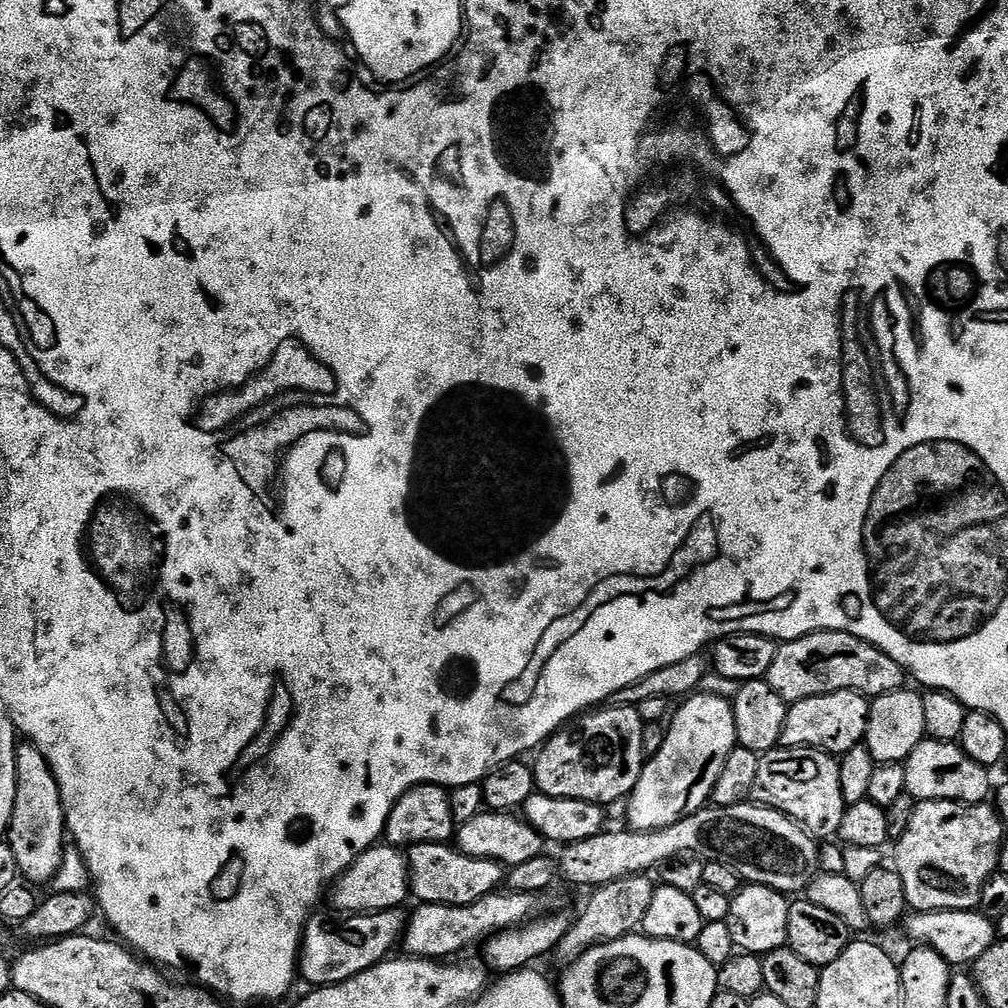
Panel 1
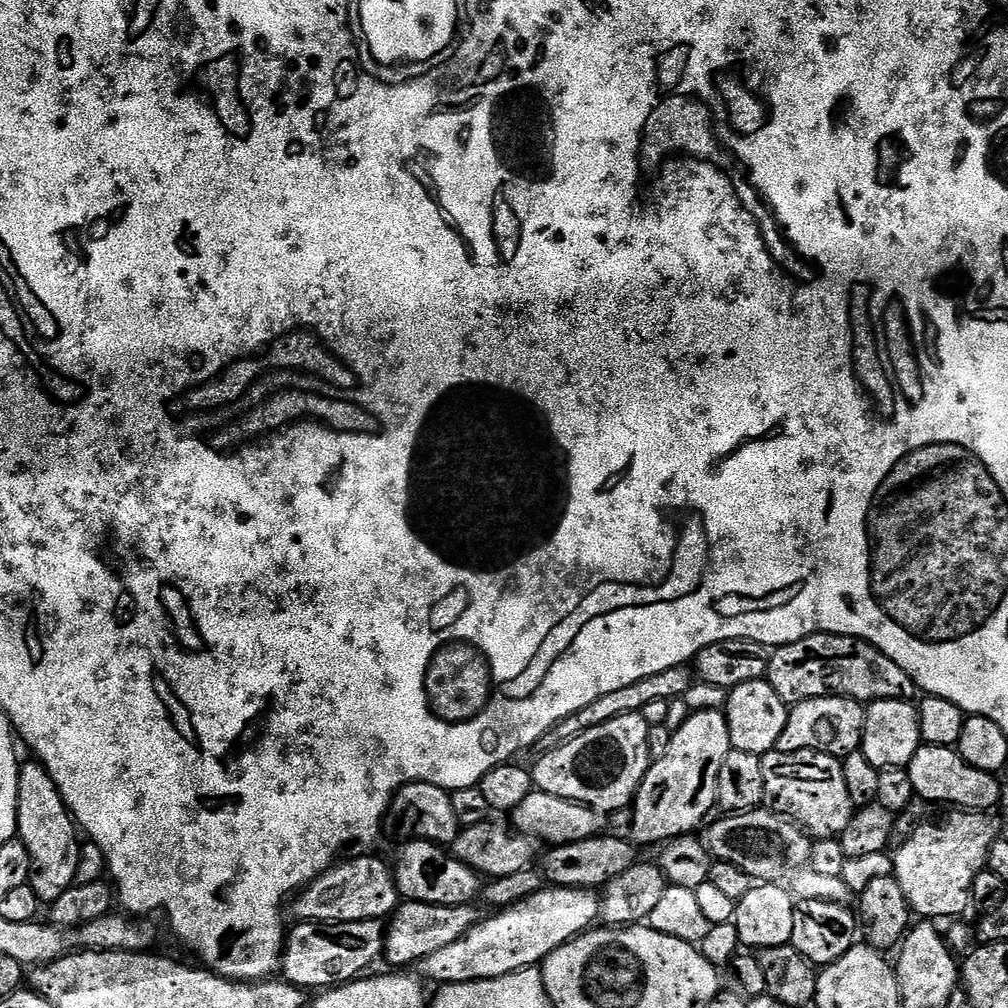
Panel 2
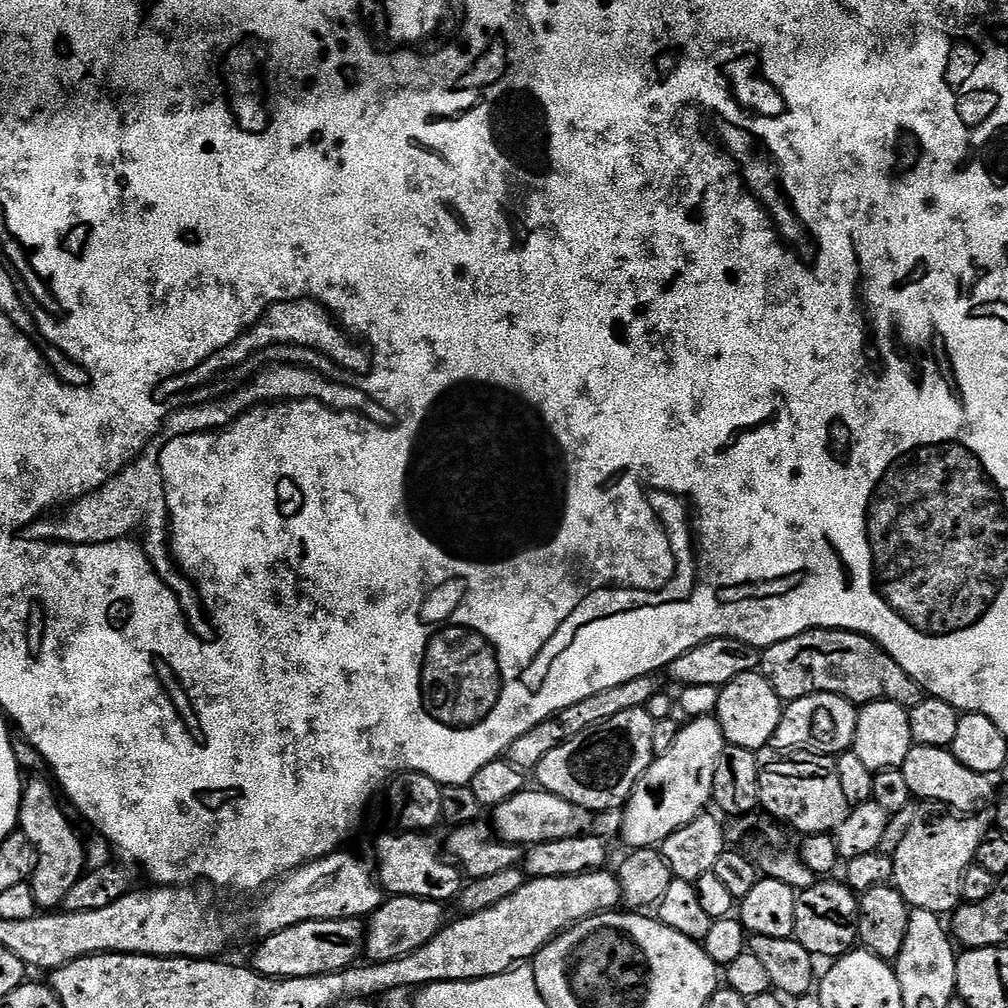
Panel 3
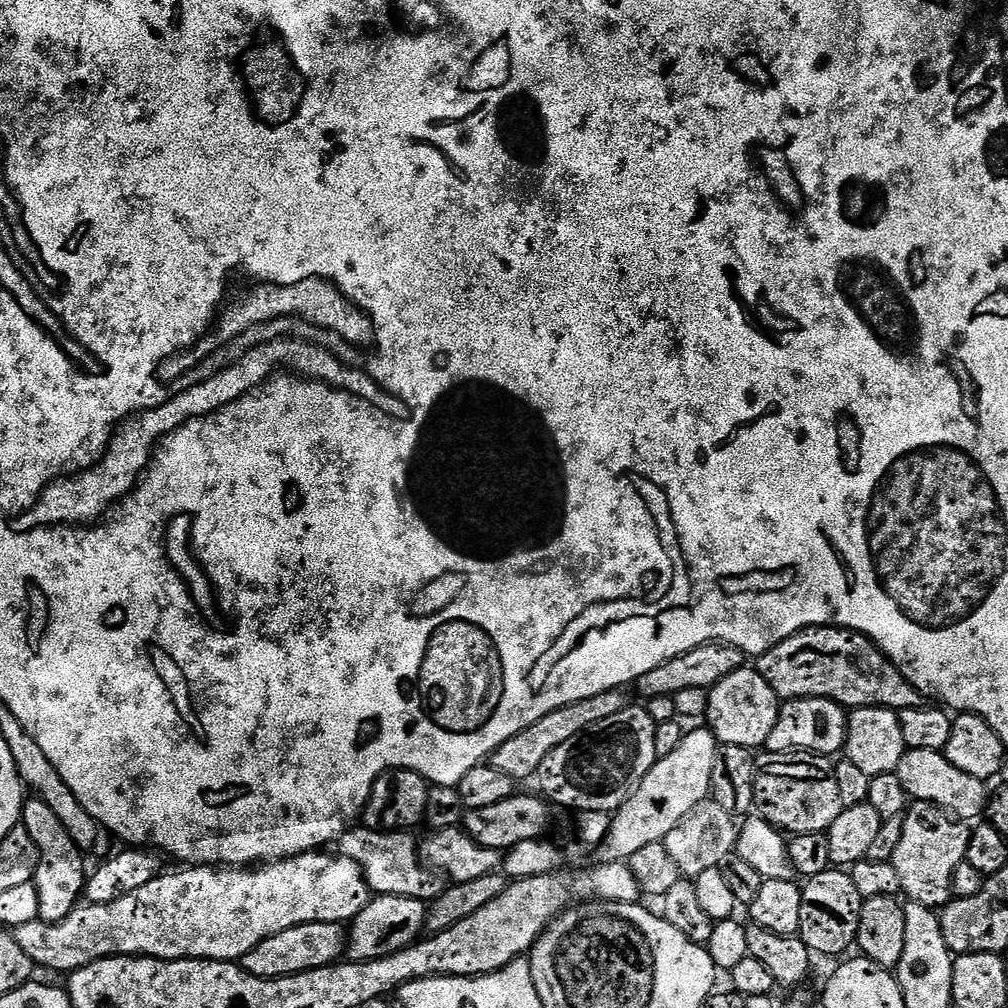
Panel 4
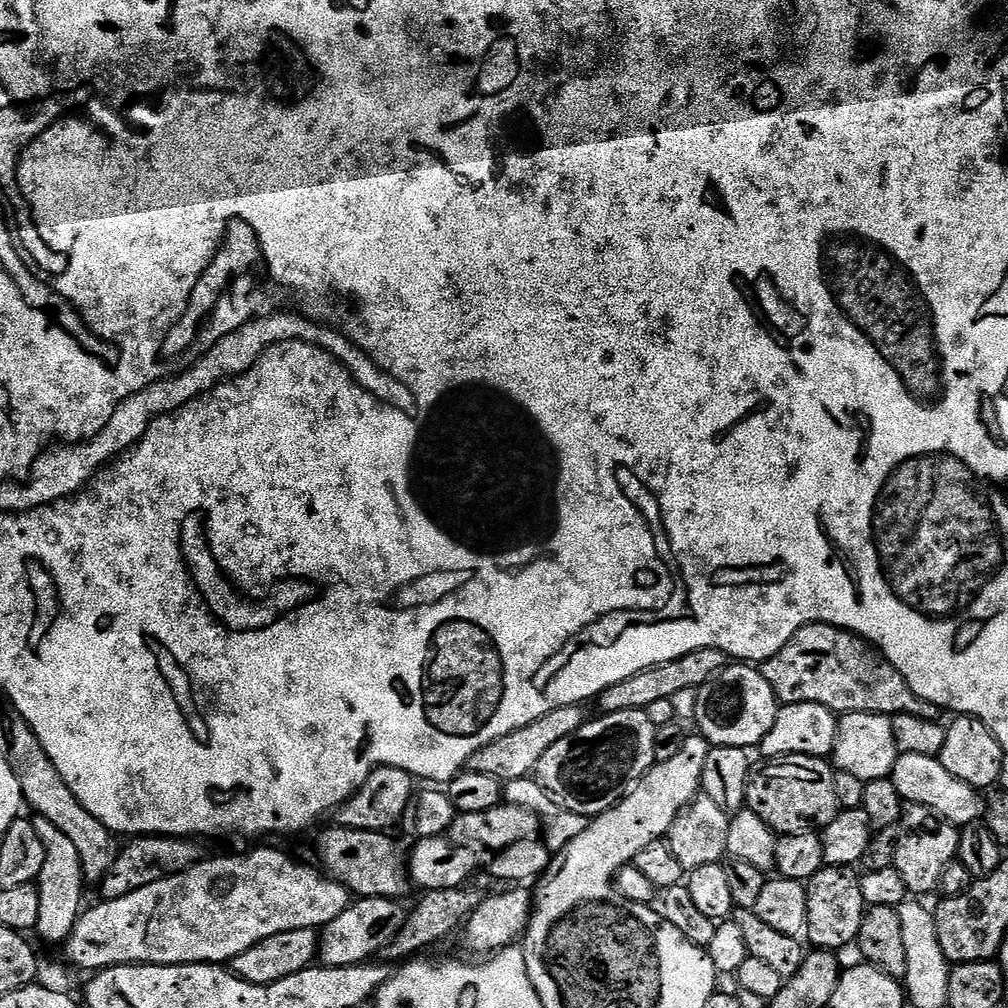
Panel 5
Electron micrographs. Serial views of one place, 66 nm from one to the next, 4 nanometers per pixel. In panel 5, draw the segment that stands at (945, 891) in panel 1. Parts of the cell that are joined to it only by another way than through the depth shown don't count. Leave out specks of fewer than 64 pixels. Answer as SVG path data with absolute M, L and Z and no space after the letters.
M905 803L904 814L898 825L899 832L900 841L896 844L894 867L898 874L902 874L902 882L906 882L909 893L935 893L940 887L942 870L946 870L946 866L957 859L960 851L960 828L948 820L941 820L926 806Z

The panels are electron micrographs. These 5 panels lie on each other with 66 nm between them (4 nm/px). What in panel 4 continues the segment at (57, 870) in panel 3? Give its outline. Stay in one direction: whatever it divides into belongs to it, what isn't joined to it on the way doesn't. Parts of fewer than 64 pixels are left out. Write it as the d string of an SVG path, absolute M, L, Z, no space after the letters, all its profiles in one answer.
M35 798L25 799L22 826L28 831L30 838L34 838L34 846L38 846L40 855L40 865L34 881L38 890L40 919L47 924L57 924L81 903L86 883L85 853L76 845L74 838L66 834L62 822L54 815L54 810L46 806L46 802Z

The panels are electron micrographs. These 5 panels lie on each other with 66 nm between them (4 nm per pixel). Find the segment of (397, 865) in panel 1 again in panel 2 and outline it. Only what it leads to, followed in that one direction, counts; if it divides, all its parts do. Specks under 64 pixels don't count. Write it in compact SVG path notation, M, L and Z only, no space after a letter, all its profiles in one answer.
M360 854L355 858L337 862L321 872L311 884L299 893L296 908L304 920L317 922L362 922L391 917L396 905L401 903L400 891L396 889L393 869L384 860L372 854Z

